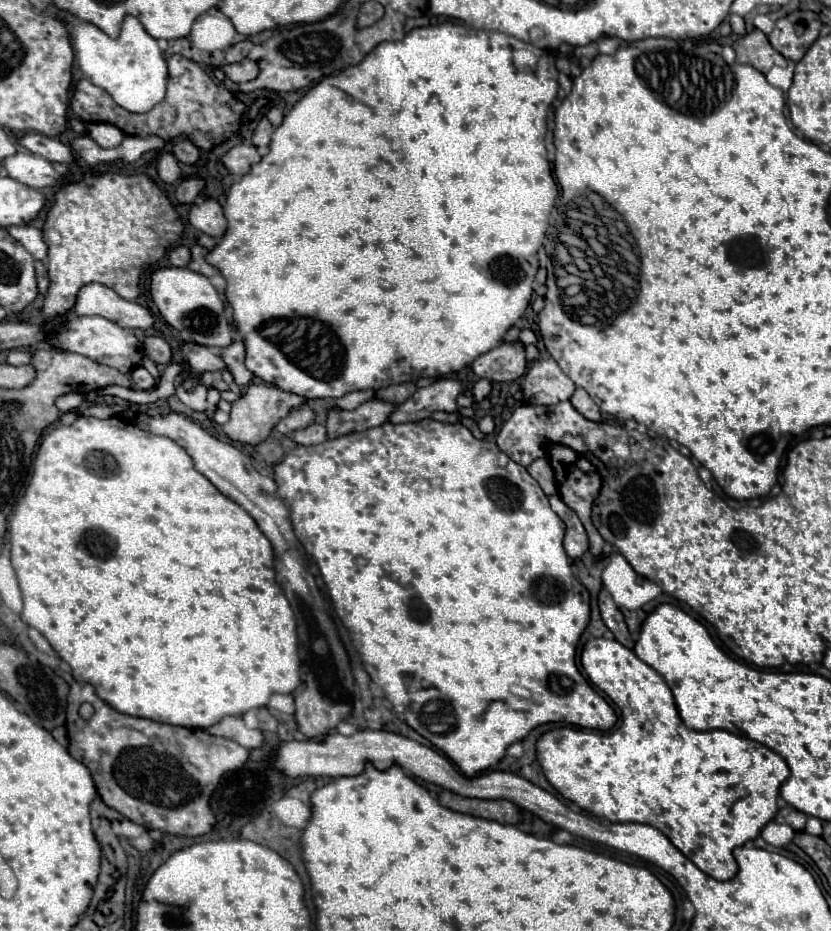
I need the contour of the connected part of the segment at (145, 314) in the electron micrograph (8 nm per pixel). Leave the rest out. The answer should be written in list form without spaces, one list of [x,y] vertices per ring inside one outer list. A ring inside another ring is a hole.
[[[86,284],[80,288],[76,304],[68,310],[68,316],[102,316],[122,328],[142,330],[148,330],[154,324],[152,314],[144,306],[120,298],[104,284]]]

